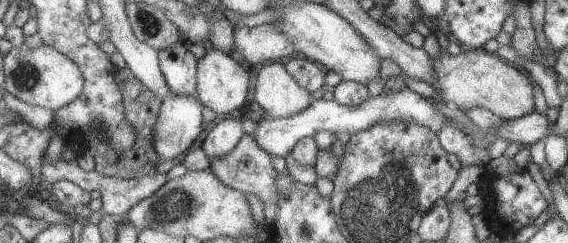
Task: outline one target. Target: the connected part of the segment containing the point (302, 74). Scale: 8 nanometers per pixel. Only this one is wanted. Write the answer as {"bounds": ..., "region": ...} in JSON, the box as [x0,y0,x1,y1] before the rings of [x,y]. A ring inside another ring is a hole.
{"bounds":[283,54,326,92],"region":[[[295,54],[283,61],[287,73],[308,92],[319,89],[323,84],[326,69],[318,63],[308,60],[304,56]]]}

